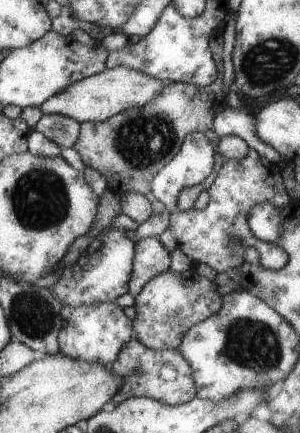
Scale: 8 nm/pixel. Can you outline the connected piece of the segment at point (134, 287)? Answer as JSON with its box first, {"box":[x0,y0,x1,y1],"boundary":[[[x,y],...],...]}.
{"box":[128,237,170,298],"boundary":[[[156,237],[138,239],[128,293],[136,298],[150,279],[170,269],[169,263],[170,251]]]}

